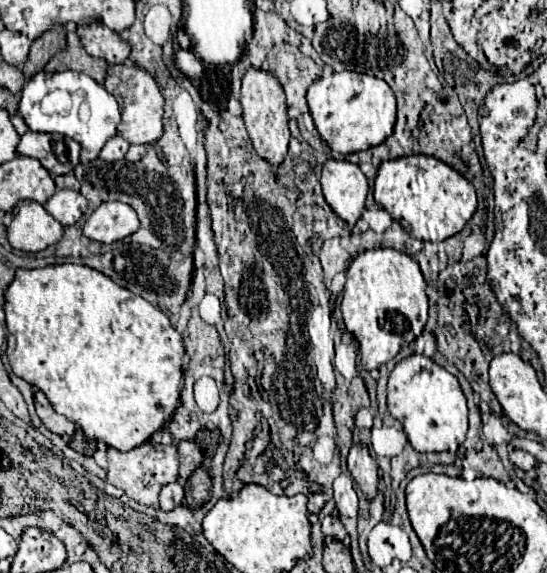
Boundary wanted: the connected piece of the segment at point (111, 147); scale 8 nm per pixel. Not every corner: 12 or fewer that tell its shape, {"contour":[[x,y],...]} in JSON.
{"contour":[[120,134],[104,144],[100,158],[106,162],[122,160],[128,142]]}

